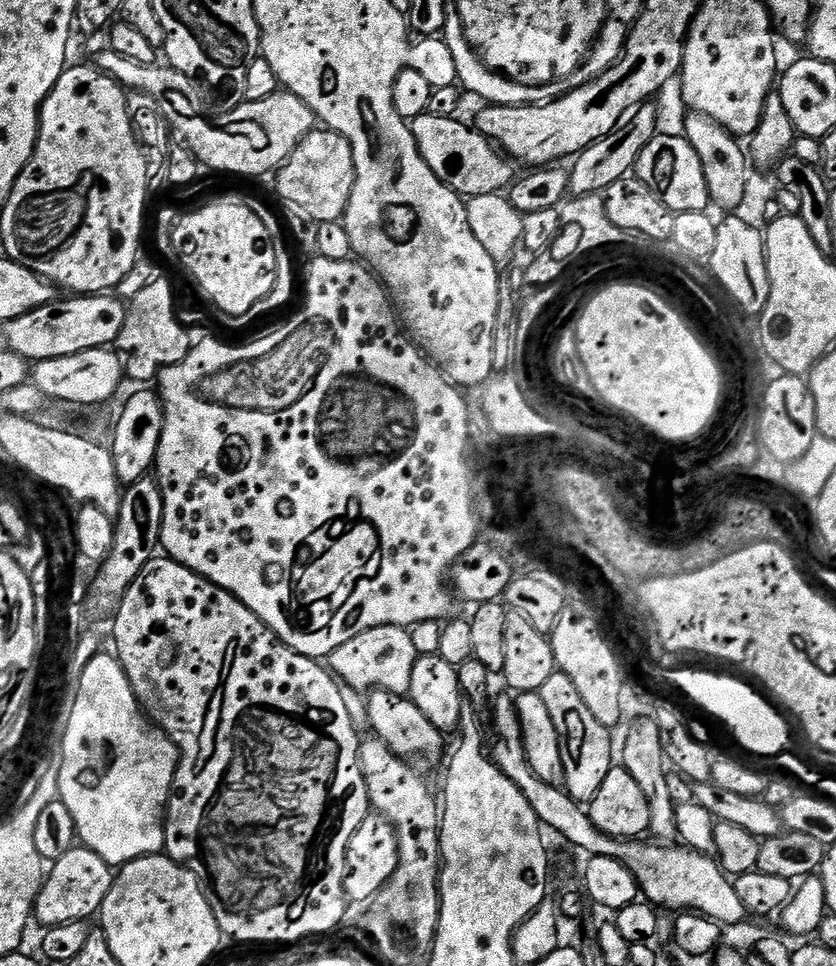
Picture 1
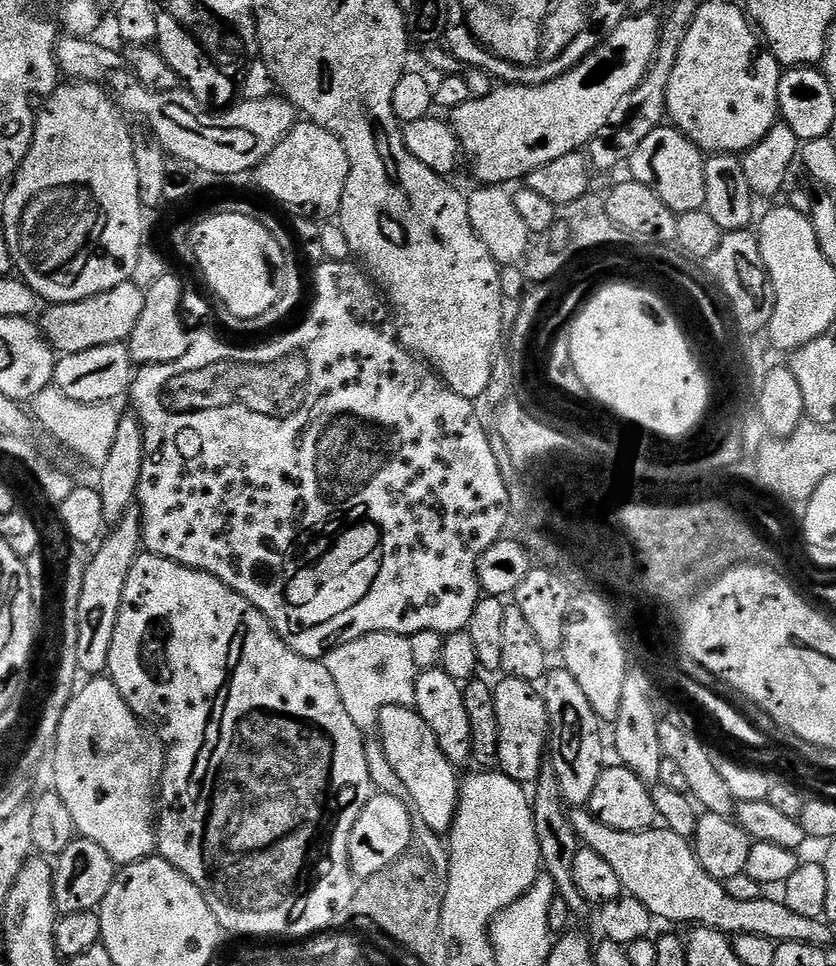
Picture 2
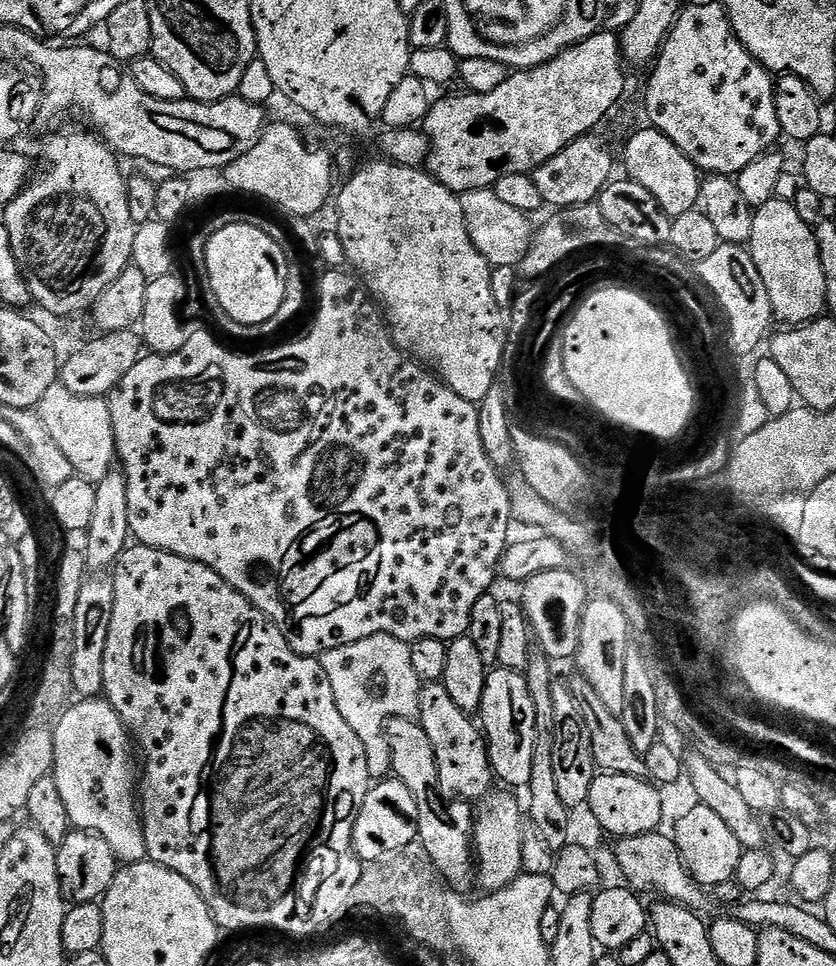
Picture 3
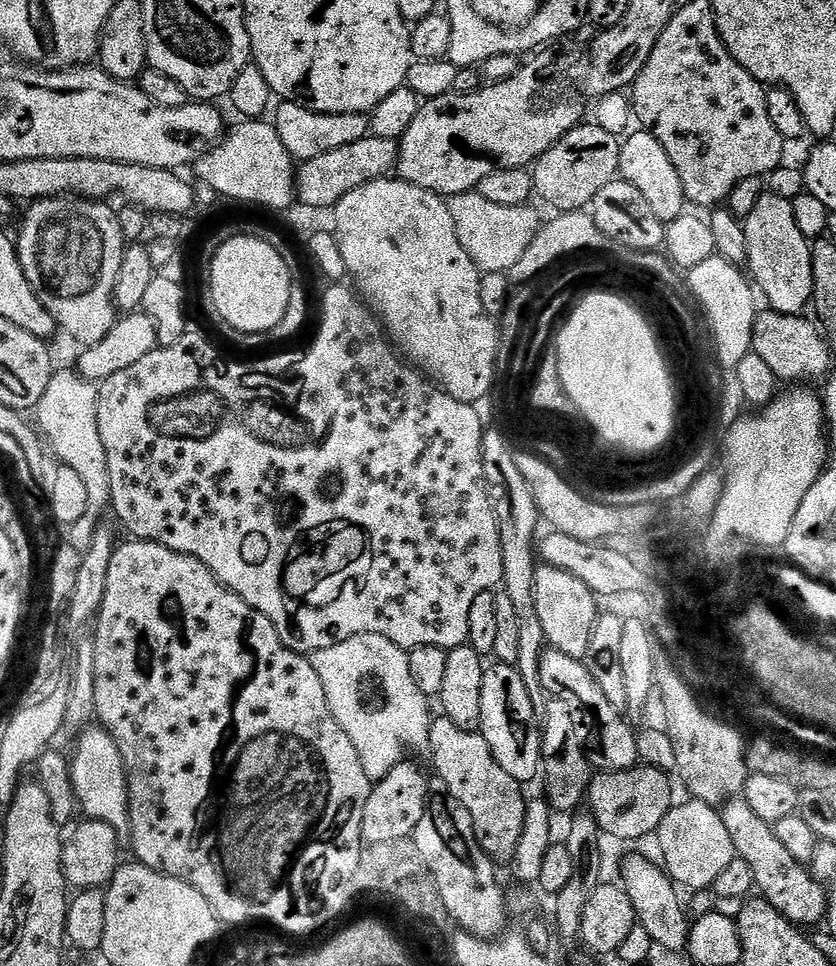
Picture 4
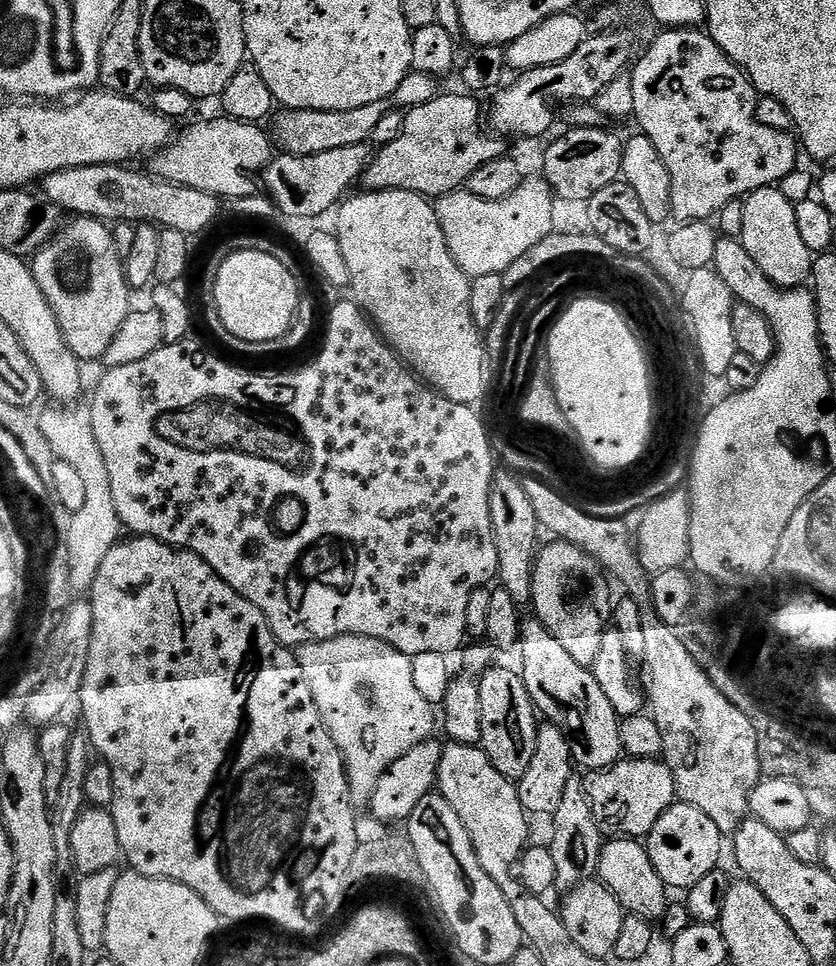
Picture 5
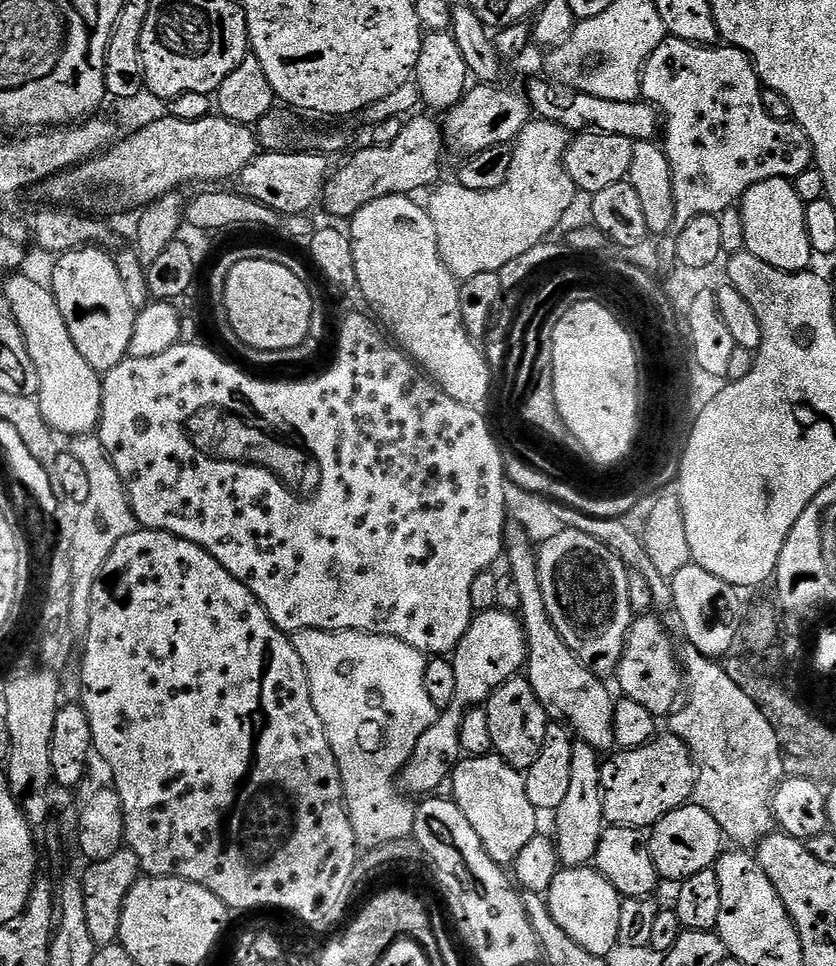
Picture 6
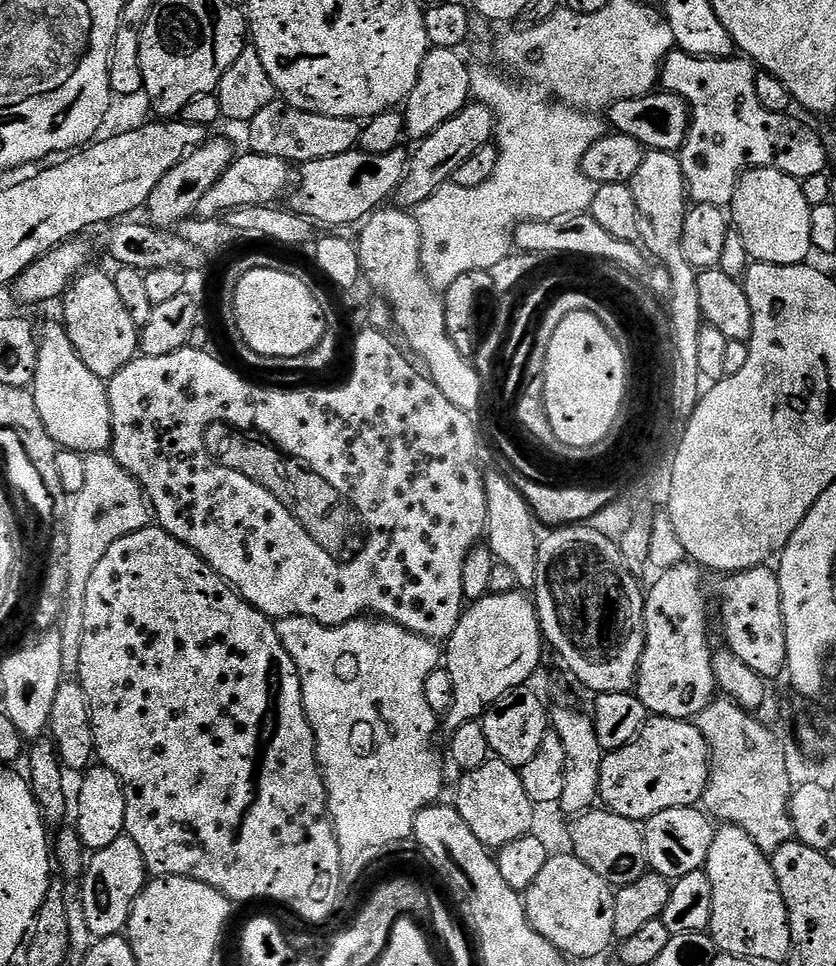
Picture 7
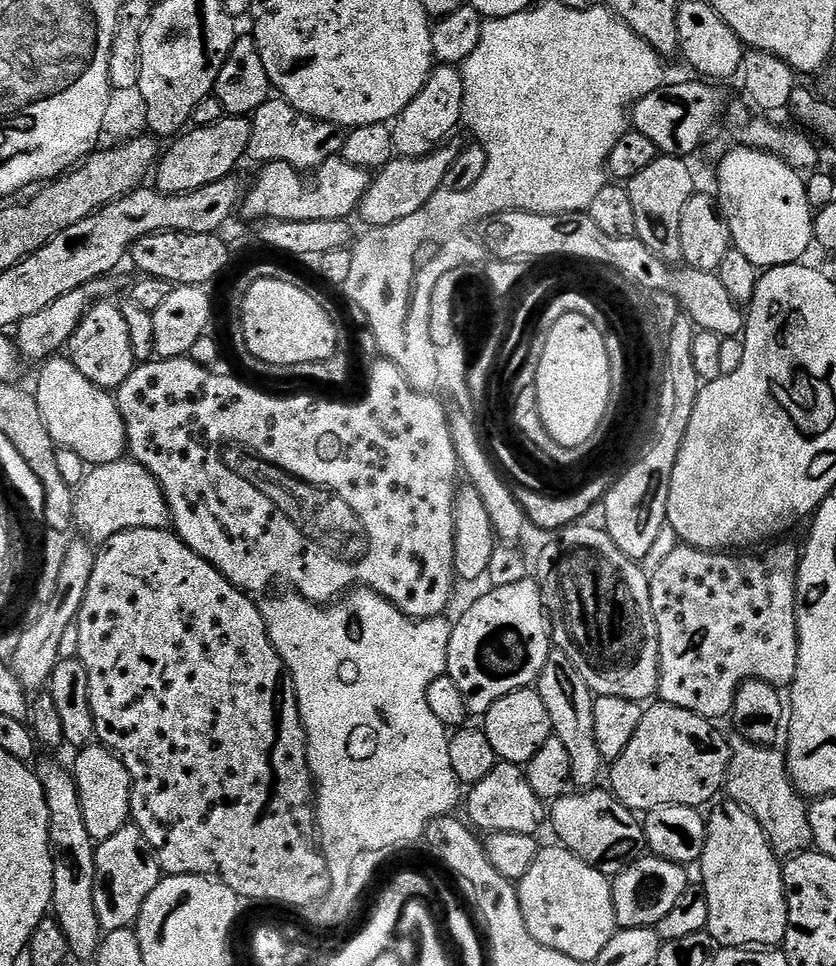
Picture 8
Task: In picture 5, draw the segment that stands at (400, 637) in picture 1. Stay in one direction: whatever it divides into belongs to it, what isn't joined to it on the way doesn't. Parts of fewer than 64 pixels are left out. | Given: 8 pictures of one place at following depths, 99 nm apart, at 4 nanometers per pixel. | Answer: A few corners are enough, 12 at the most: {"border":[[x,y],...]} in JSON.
{"border":[[369,636],[298,655],[353,795],[438,728],[412,657]]}

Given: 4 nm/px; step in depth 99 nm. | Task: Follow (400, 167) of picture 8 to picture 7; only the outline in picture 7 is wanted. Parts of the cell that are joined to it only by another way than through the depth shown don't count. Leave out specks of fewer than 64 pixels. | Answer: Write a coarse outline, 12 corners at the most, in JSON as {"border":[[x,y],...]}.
{"border":[[469,102],[415,145],[394,193],[415,210],[493,143],[496,115]]}

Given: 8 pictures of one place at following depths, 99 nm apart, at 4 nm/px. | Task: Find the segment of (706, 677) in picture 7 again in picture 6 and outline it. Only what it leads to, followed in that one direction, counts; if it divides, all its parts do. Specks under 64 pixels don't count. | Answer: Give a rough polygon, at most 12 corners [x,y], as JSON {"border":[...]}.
{"border":[[633,619],[614,680],[664,718],[682,664],[663,622]]}

